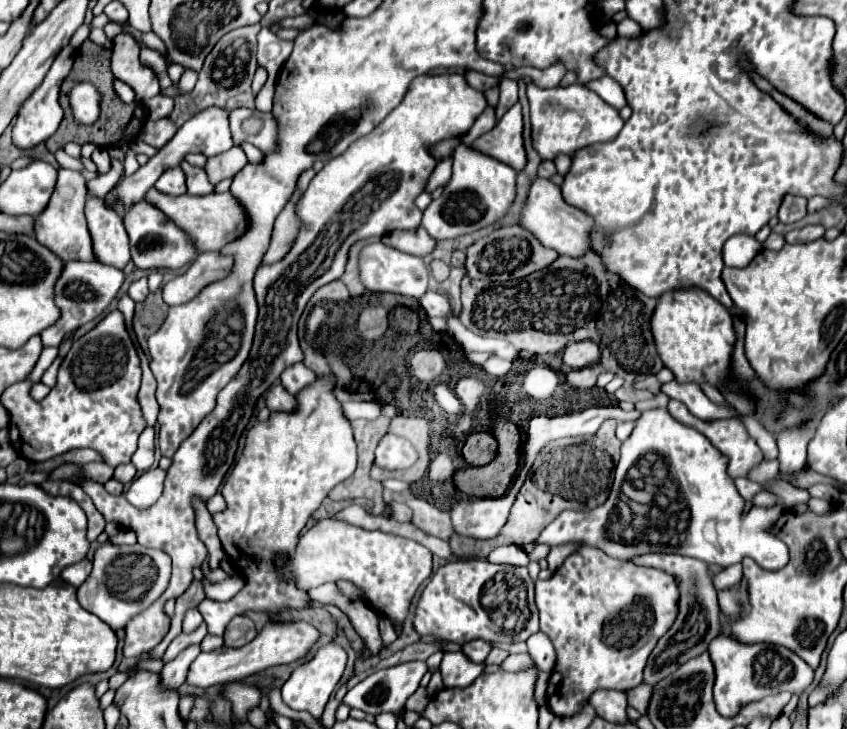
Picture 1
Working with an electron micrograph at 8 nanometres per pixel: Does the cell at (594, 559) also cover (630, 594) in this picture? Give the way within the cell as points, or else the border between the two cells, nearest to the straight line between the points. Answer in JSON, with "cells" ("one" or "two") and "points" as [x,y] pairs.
{"cells":"one","points":[[609,570],[619,580]]}

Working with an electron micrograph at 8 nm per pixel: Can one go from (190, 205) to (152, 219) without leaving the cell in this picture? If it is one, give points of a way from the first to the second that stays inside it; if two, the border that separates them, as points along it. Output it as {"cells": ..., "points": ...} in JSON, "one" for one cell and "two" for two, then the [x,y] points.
{"cells":"two","points":[[145,200],[145,203],[163,212],[163,215],[166,215],[166,218],[170,219],[171,223],[174,223],[175,227],[178,227],[185,237]]}

